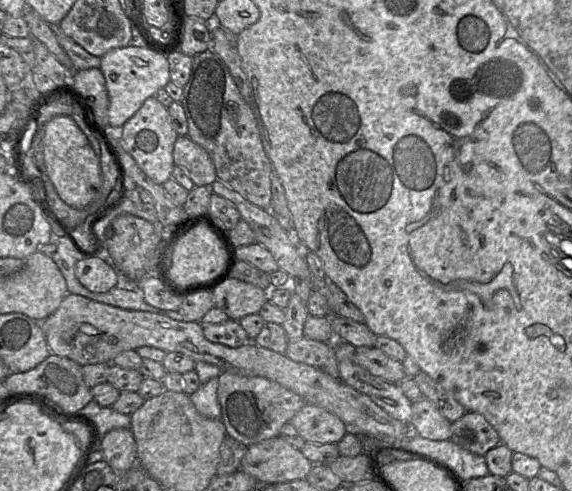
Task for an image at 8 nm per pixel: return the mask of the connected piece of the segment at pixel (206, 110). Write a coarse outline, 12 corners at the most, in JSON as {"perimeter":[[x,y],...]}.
{"perimeter":[[211,48],[180,104],[217,180],[270,210],[256,118]]}

